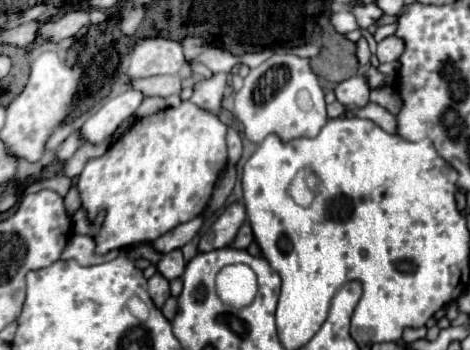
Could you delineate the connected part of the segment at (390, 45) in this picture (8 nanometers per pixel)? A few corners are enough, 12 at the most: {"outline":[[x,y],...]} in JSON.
{"outline":[[387,36],[377,44],[381,64],[395,62],[405,50],[399,36]]}

